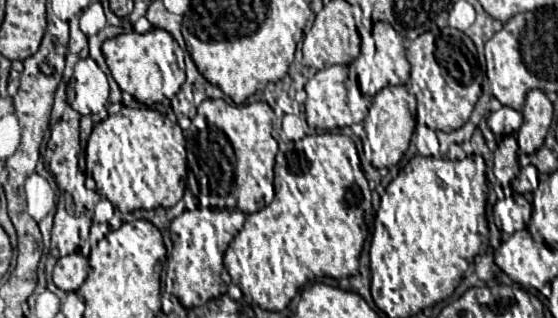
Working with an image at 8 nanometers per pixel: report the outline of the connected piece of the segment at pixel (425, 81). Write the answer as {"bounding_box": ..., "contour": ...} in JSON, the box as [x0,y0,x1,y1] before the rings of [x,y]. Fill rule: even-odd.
{"bounding_box":[406,32,481,132],"contour":[[[425,32],[406,50],[406,57],[411,65],[410,79],[408,81],[408,91],[416,97],[417,114],[416,121],[422,125],[422,108],[431,109],[431,117],[436,123],[436,130],[450,132],[459,129],[467,119],[470,118],[473,105],[481,93],[481,85],[475,81],[471,83],[459,83],[455,77],[450,76],[447,70],[437,63],[435,58],[435,35],[432,32]]]}

